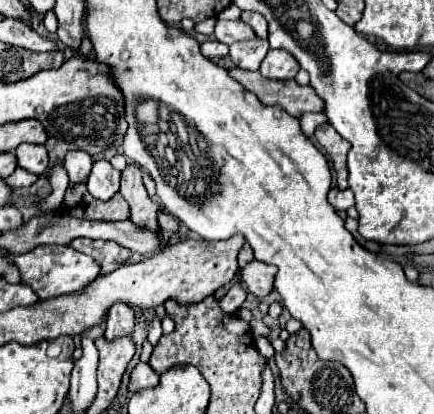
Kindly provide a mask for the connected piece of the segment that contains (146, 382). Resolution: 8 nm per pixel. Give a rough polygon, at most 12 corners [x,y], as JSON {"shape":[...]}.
{"shape":[[148,363],[130,373],[130,393],[158,385],[158,375]]}

